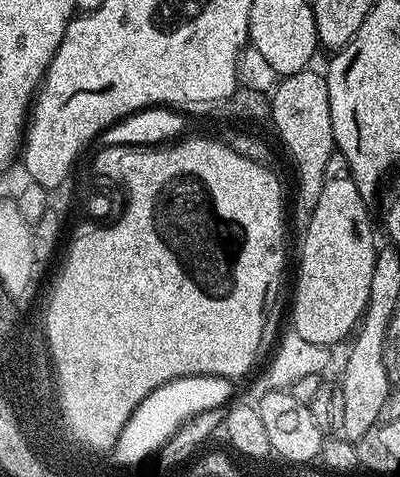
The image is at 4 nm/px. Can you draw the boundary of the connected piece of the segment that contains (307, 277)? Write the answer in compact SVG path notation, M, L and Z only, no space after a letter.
M333 153L331 160L327 160L325 173L328 177L319 192L315 212L311 212L311 220L303 227L291 330L310 344L333 348L336 342L345 337L346 341L356 331L365 313L379 246L373 243L373 222L365 207L367 200L359 196L344 156Z

